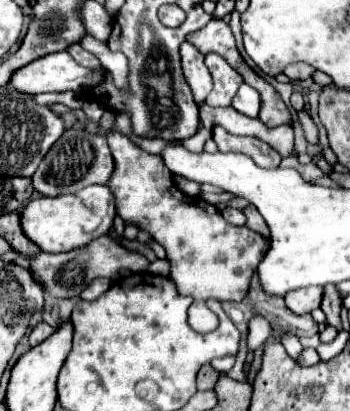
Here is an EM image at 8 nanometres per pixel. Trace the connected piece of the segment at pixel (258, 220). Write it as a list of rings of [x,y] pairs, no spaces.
[[[250,204],[250,206],[246,206],[246,210],[244,210],[244,214],[246,214],[246,218],[248,218],[248,222],[246,222],[246,226],[250,228],[250,230],[254,230],[254,232],[258,232],[260,236],[264,236],[264,238],[270,238],[270,232],[268,232],[268,224],[264,222],[264,218],[260,216],[260,212]]]

